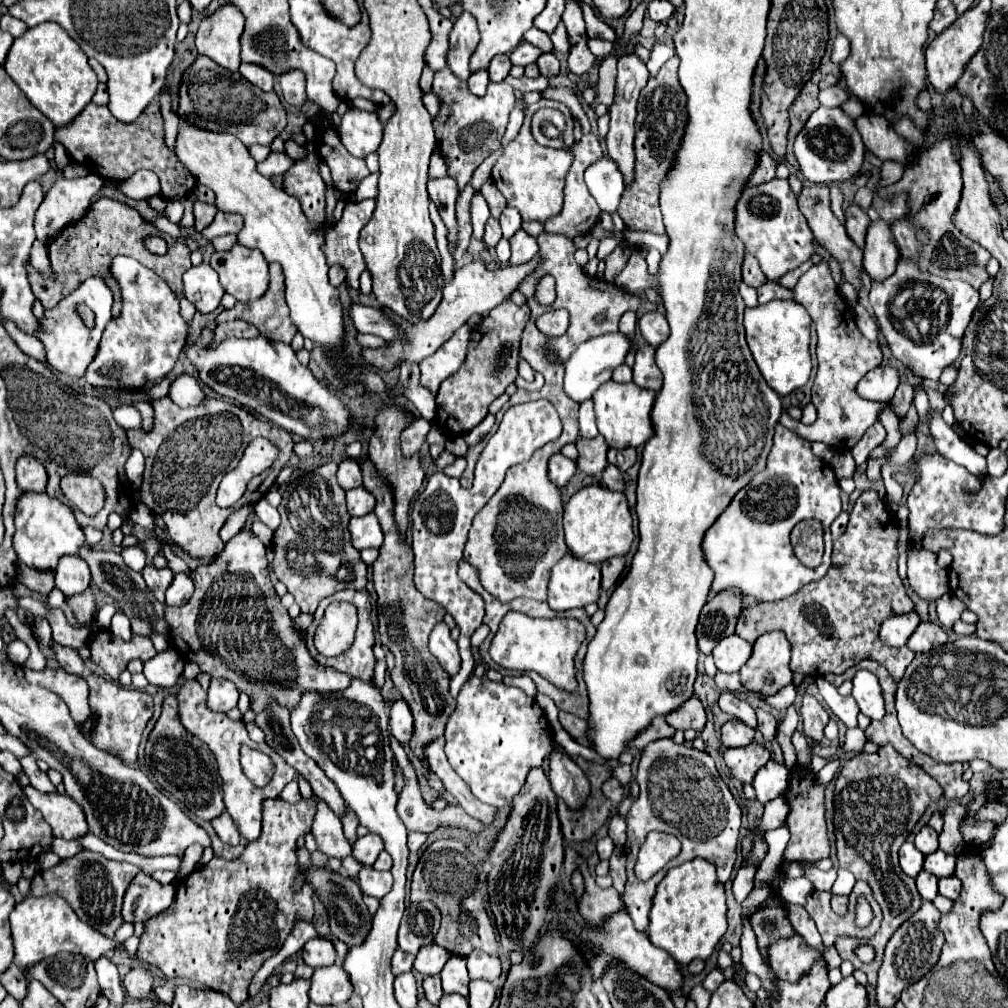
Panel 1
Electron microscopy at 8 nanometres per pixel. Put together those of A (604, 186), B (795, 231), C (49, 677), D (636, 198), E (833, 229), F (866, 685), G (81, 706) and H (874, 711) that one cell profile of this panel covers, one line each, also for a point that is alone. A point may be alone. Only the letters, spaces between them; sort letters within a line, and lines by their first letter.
A
B
C G
D
E
F H

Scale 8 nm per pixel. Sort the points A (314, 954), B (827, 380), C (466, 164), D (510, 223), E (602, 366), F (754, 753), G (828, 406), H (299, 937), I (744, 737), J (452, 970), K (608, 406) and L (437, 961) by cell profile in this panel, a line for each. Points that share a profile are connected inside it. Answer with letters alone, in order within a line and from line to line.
A
B G
C
D
E
F
H
I
J
K
L

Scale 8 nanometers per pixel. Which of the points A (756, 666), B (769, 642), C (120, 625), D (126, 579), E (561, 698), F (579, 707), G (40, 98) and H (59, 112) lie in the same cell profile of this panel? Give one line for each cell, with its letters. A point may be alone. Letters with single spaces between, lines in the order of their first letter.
A B
C
D
E F
G H

